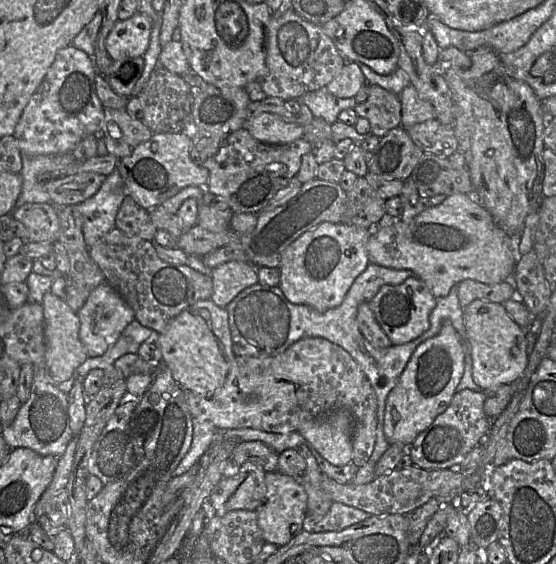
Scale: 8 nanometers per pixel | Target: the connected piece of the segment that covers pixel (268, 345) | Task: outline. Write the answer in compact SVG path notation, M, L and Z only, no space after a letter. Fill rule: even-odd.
M369 263L366 270L354 281L342 304L326 312L319 312L307 305L293 304L283 294L279 286L269 287L259 283L252 285L240 292L228 306L228 323L232 340L232 350L236 356L269 358L283 353L288 347L302 338L324 338L346 350L356 361L371 383L377 397L377 427L375 446L368 462L376 464L390 444L384 434L384 415L386 400L389 393L396 387L400 377L410 361L416 348L425 340L436 336L444 320L450 320L460 335L465 351L464 374L456 388L456 392L470 389L482 391L473 380L472 358L470 343L463 320L463 308L458 299L459 284L452 287L449 295L436 298L437 304L430 315L430 328L417 339L403 344L392 345L388 348L375 348L361 334L357 314L359 306L370 302L385 285L399 285L407 278L415 276L410 270L396 270Z

